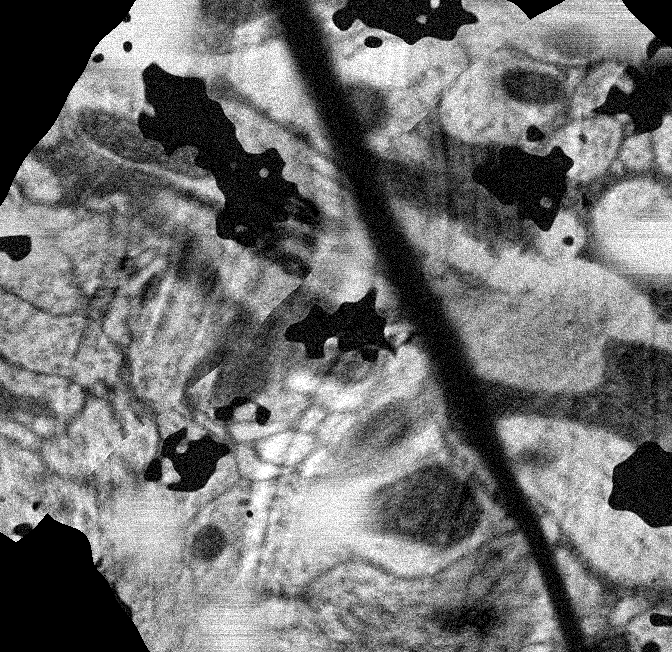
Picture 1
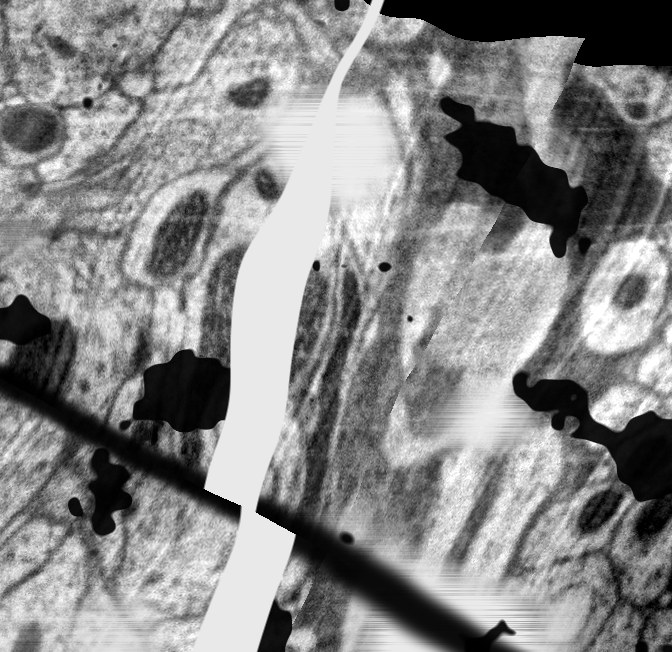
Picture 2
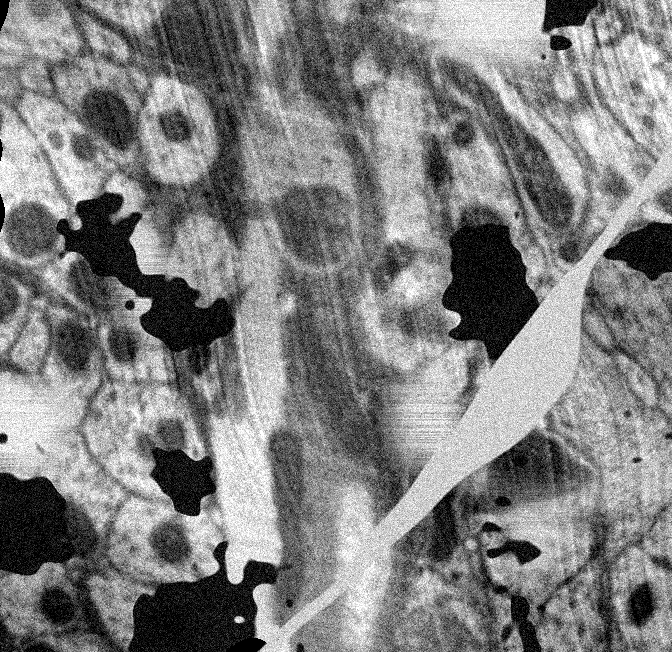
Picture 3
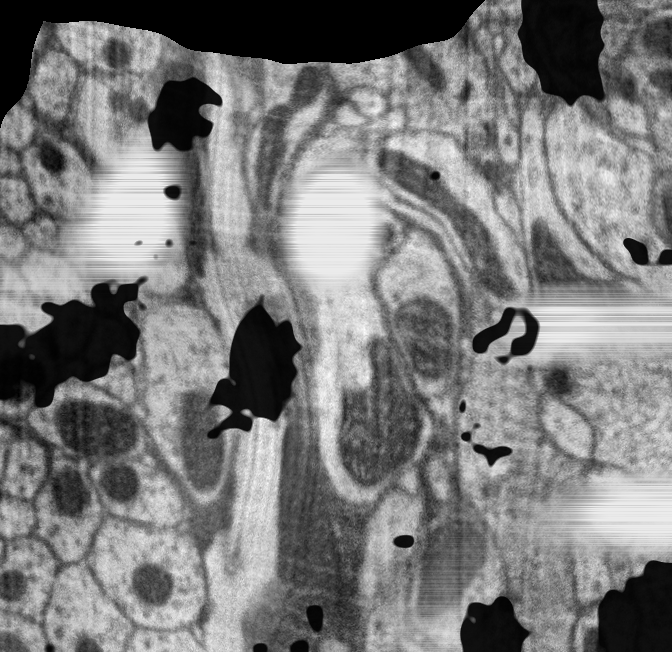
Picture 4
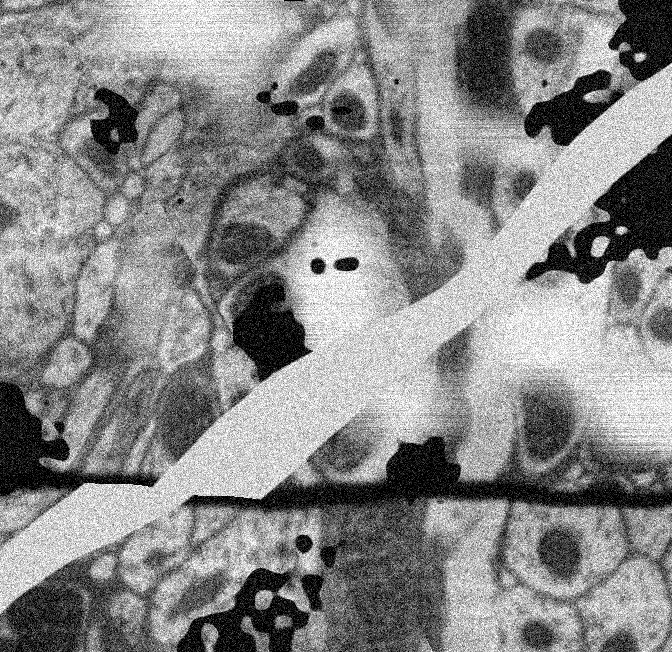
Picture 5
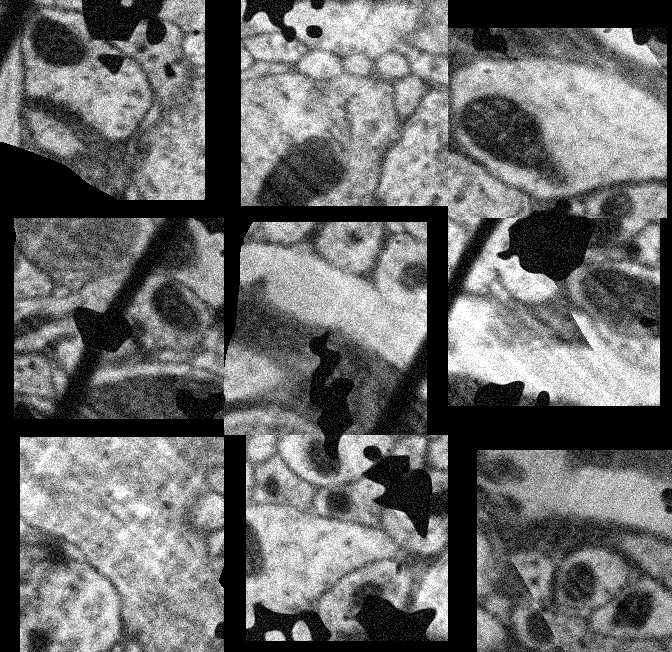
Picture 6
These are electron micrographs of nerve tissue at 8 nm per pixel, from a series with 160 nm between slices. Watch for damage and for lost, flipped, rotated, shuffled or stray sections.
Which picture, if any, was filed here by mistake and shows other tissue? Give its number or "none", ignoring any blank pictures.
none

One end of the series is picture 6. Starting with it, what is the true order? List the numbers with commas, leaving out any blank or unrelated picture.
6, 5, 4, 3, 2, 1

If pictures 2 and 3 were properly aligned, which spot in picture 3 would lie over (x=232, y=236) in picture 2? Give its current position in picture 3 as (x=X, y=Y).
(x=494, y=188)

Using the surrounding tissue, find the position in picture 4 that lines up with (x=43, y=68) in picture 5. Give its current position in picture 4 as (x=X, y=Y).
(x=609, y=211)

